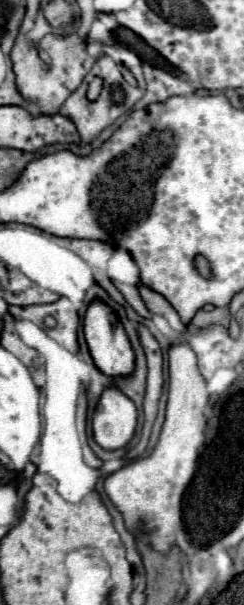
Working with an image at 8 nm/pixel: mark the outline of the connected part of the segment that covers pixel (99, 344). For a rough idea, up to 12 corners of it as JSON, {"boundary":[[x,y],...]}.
{"boundary":[[95,300],[83,332],[95,366],[127,376],[135,354],[117,314]]}

